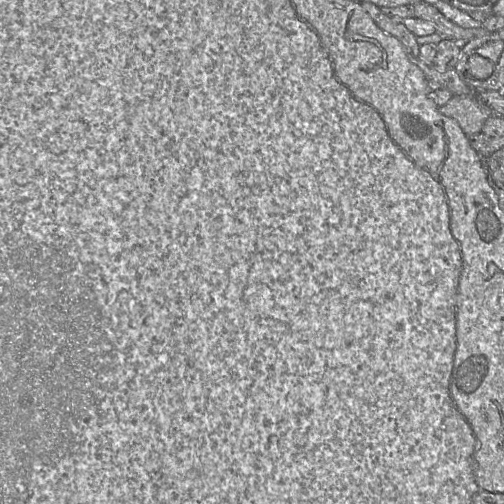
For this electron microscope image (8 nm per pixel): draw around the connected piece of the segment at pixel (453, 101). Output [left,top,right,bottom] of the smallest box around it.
[439,93,493,136]

